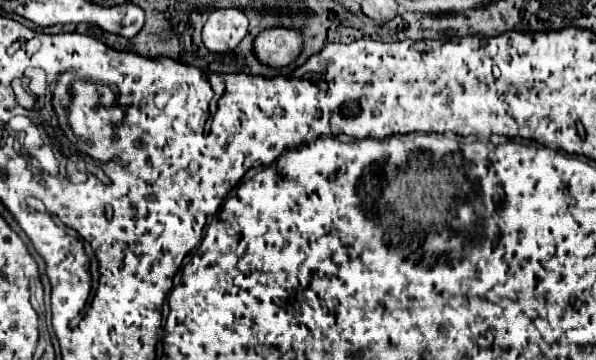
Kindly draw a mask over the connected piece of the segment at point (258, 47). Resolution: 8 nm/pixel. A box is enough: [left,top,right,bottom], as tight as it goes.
[254,28,304,68]

